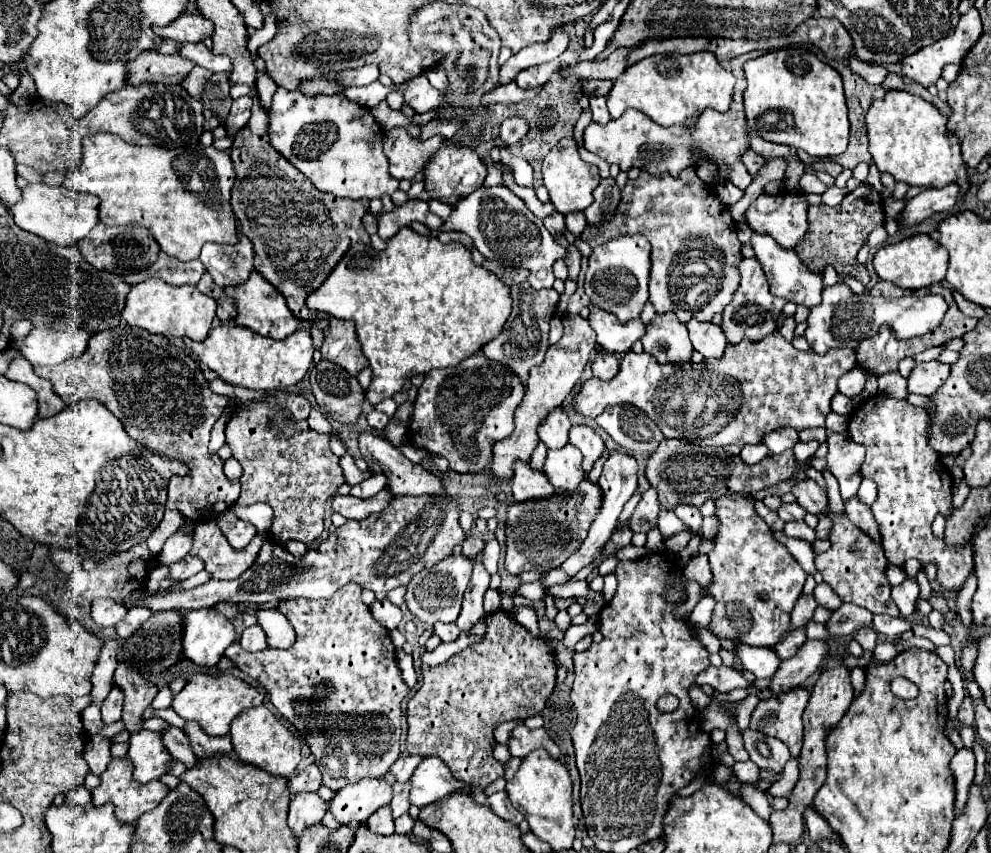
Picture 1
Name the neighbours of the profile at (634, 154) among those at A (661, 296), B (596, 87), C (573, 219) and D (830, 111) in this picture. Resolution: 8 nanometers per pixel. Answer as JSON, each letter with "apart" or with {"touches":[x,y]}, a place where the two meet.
{"A":{"touches":[666,173]},"B":"apart","C":"apart","D":{"touches":[745,120]}}

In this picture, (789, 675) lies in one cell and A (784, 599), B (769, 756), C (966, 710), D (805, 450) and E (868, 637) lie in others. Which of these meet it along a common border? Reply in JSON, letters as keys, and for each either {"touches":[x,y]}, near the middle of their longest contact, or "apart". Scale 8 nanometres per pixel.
{"A":"apart","B":"apart","C":"apart","D":"apart","E":"apart"}

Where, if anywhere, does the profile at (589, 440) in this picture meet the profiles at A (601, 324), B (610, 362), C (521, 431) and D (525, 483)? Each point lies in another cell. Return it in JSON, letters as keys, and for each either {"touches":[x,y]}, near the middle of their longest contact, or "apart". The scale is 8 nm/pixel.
{"A":"apart","B":"apart","C":"apart","D":"apart"}

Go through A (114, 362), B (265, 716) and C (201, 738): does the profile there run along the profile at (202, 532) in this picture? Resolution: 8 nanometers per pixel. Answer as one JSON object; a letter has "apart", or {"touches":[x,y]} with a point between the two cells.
{"A":{"touches":[205,520]},"B":"apart","C":"apart"}

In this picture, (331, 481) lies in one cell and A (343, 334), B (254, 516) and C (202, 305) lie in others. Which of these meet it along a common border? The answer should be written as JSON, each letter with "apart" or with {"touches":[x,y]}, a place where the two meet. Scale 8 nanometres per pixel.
{"A":"apart","B":{"touches":[271,513]},"C":"apart"}

